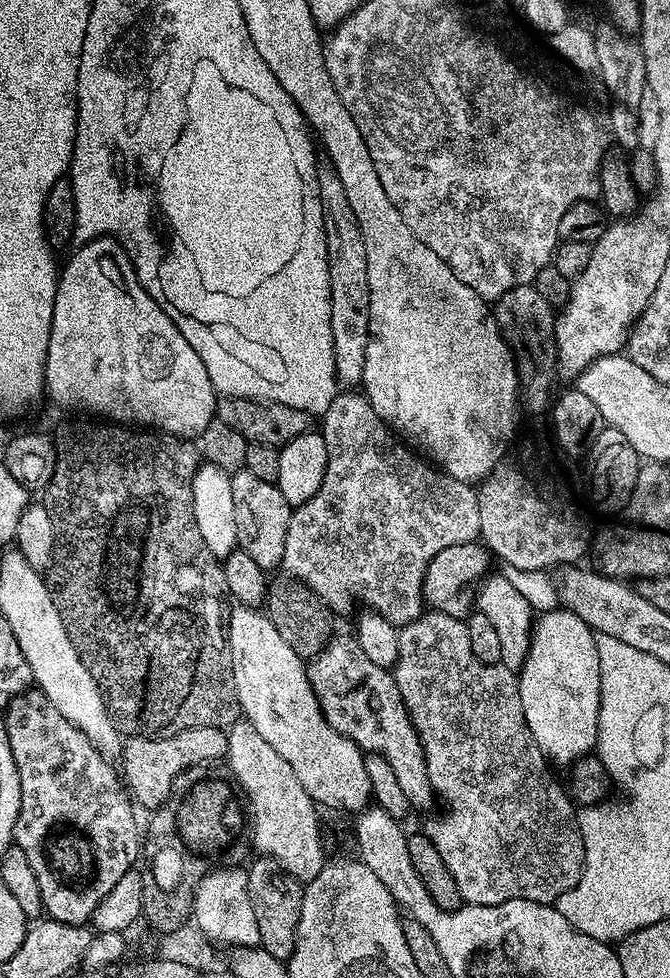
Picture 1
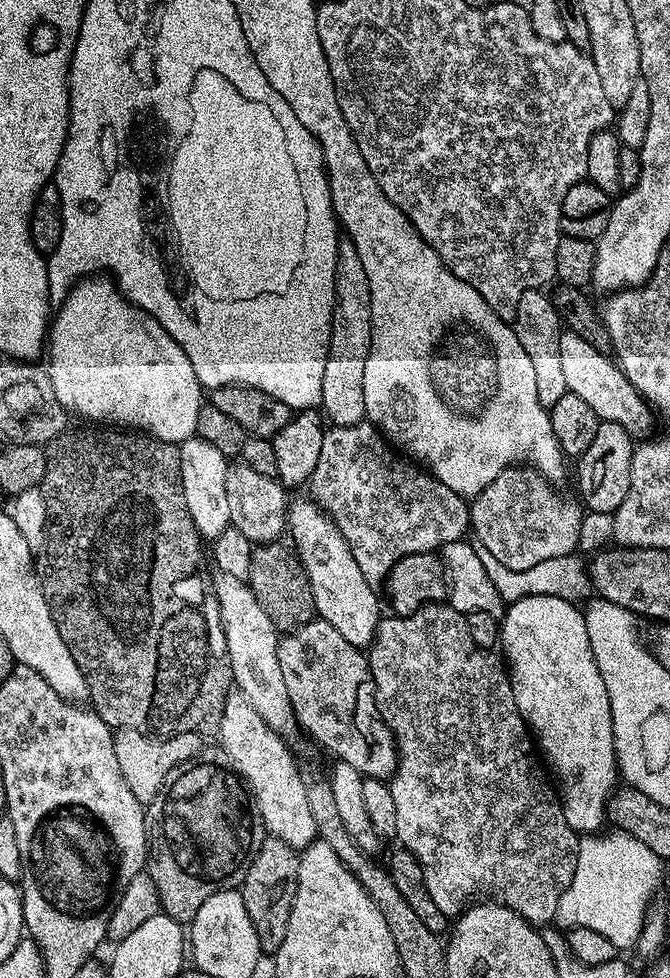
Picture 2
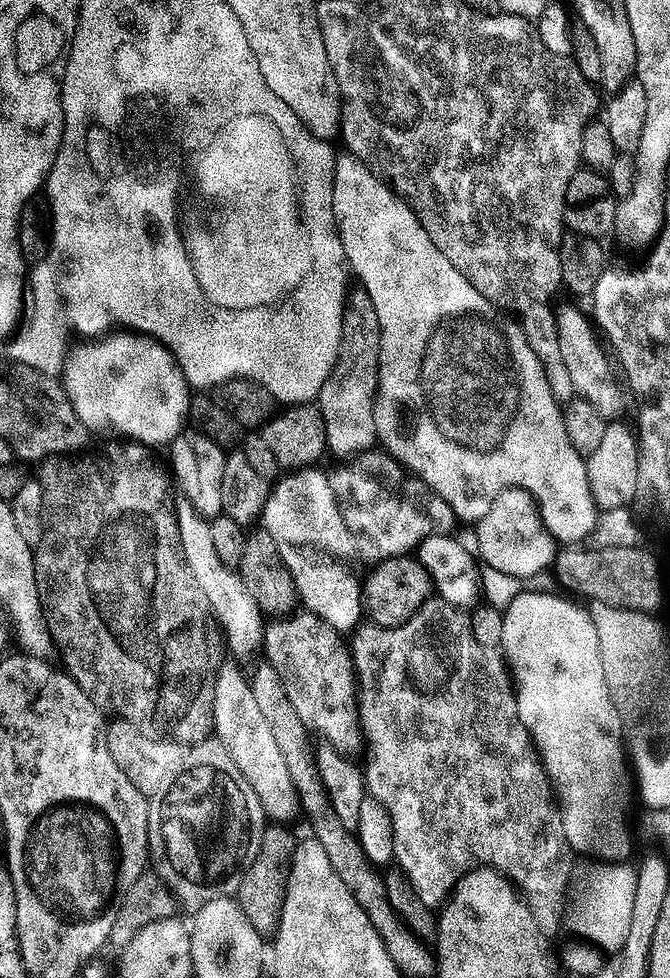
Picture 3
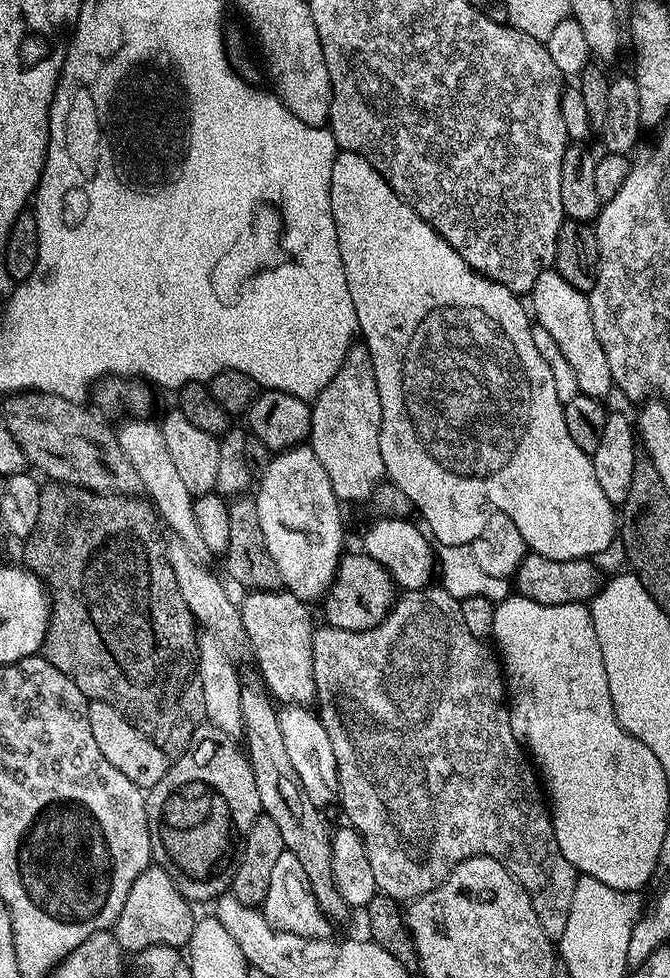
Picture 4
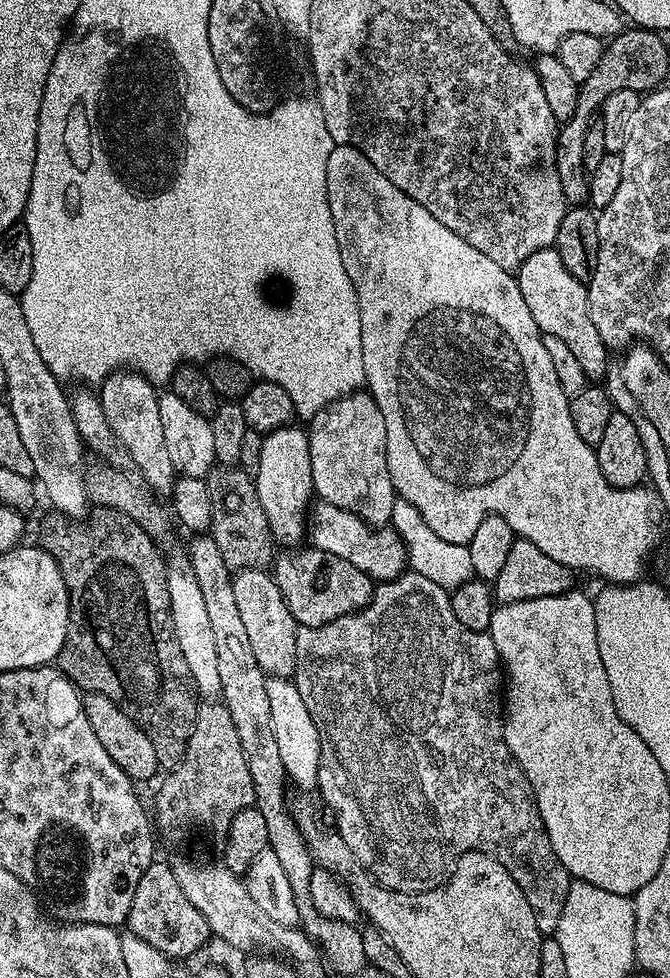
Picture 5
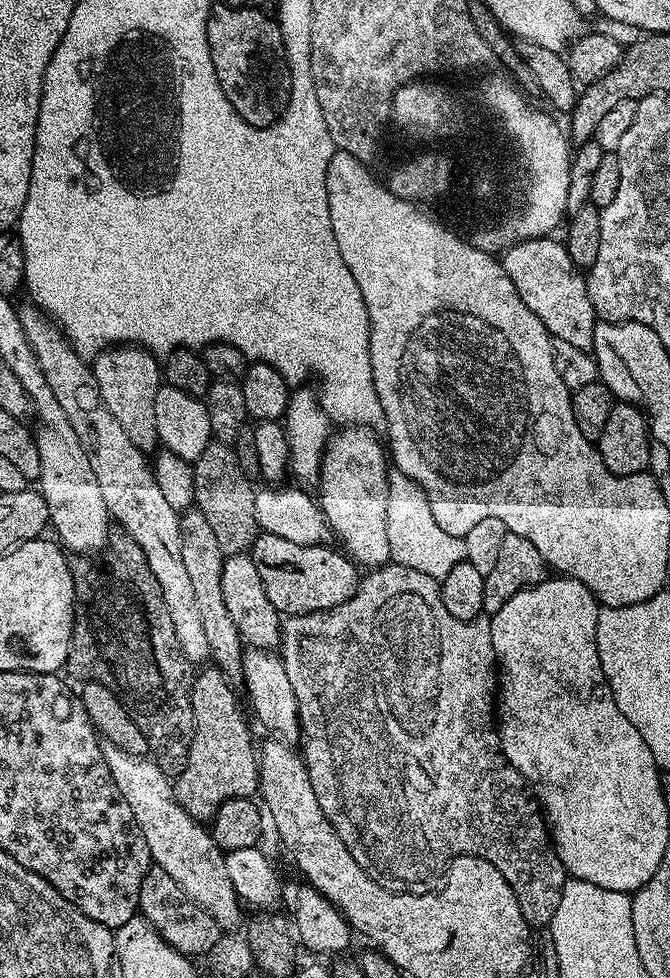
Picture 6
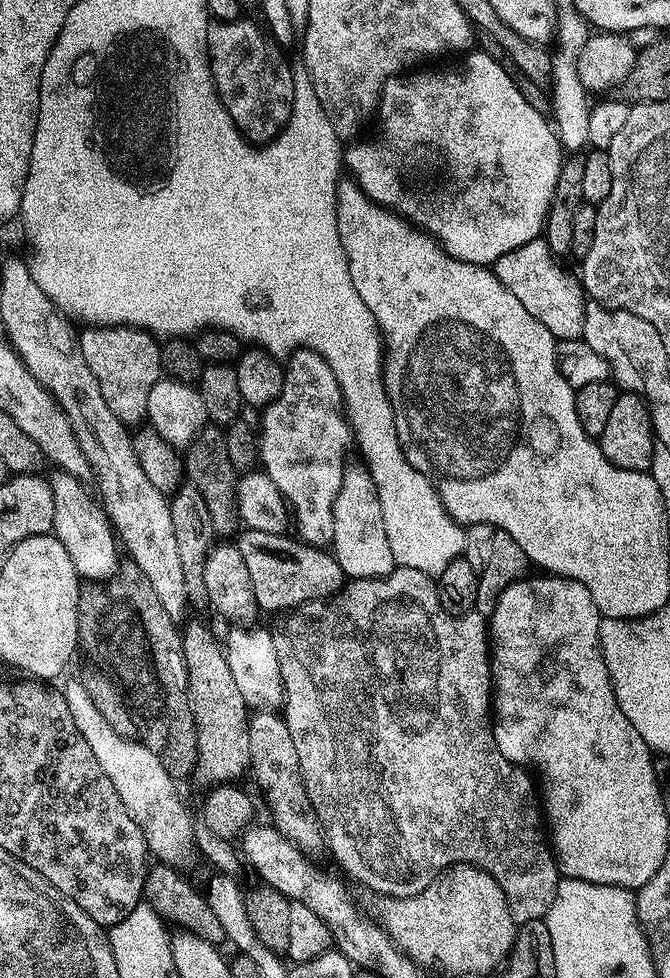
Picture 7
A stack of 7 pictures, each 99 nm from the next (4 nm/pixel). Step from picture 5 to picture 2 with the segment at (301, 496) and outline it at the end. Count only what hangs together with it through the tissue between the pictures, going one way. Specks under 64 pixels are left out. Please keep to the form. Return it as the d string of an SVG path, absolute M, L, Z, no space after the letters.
M311 498L293 499L288 506L286 532L289 537L292 535L291 547L308 576L310 590L314 594L316 616L321 620L330 622L330 626L334 626L334 630L338 630L338 634L342 634L342 638L346 638L346 642L350 642L350 646L361 650L367 649L373 638L376 637L376 627L380 625L382 619L380 600L376 597L377 589L362 574L350 546L338 530L338 526L328 513L320 509L320 505L315 500Z

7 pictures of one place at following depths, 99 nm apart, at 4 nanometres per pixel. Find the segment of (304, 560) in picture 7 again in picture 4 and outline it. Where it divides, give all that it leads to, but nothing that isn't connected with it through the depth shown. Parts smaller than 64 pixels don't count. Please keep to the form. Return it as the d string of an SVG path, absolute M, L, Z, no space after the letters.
M360 550L351 552L341 556L336 577L322 597L323 623L329 628L361 632L378 626L388 617L388 611L398 599L398 589L392 575L381 564L374 562L374 558L365 556Z

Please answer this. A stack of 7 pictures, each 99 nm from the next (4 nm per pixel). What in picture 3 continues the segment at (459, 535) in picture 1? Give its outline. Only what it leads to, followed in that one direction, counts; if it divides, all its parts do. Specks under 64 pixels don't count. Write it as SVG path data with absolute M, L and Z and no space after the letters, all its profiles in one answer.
M369 450L359 457L354 468L332 472L331 482L346 530L354 538L356 555L361 561L379 562L405 553L407 544L419 545L433 535L432 516L420 500L404 489L406 473L393 456L383 450Z

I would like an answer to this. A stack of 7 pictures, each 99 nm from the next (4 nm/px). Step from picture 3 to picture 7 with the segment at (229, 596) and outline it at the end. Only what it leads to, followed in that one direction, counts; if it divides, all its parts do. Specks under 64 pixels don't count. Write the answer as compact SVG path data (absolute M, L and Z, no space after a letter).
M109 324L107 326L88 326L79 333L82 358L86 358L86 366L90 366L94 378L98 378L98 386L102 386L102 398L106 398L106 406L114 410L114 414L126 426L136 426L147 417L146 402L150 398L150 390L162 379L160 366L161 341L153 333L142 328L130 328L126 324Z

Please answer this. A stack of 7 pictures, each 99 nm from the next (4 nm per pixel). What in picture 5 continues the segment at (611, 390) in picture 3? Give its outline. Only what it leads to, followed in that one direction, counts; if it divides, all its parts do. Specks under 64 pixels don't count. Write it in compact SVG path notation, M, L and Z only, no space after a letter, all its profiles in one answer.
M555 247L543 248L530 254L530 258L526 258L526 262L522 262L518 270L518 279L522 298L526 298L526 306L541 333L544 336L562 338L562 342L566 342L578 366L582 366L585 381L603 381L608 375L610 350L602 342L594 321L590 318L585 281L574 278L574 274L570 274L570 270L562 266L562 258L558 258Z

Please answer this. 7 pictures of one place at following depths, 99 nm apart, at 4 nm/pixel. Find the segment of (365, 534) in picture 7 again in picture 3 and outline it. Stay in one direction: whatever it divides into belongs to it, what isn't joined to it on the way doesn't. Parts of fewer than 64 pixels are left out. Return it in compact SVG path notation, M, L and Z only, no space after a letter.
M363 291L351 293L350 303L342 318L342 338L338 342L338 358L330 378L322 386L318 407L324 423L324 442L336 456L359 457L377 443L374 426L376 379L380 377L380 323Z

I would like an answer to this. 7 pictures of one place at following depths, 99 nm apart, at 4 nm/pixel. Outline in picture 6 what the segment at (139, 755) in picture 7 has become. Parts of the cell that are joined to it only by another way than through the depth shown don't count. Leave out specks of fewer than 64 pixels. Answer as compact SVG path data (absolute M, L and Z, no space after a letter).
M105 743L103 750L122 798L126 798L130 810L134 810L134 818L152 855L152 864L166 870L166 874L186 890L188 897L218 922L221 930L236 930L240 923L241 927L246 920L245 909L230 882L225 853L212 841L211 831L182 810L174 795L173 781L150 758L131 756L110 743Z

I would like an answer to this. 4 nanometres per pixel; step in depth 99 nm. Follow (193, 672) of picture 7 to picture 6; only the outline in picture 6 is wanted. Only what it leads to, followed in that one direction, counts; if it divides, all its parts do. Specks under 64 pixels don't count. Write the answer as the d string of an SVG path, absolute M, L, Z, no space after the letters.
M204 666L195 673L192 680L192 713L194 714L194 730L192 731L192 745L184 769L174 780L174 795L176 801L194 819L201 822L211 821L216 811L224 803L234 798L252 798L257 795L260 786L260 765L258 752L252 748L252 734L244 722L244 712L240 709L240 700L231 688L229 677L225 676L215 666Z

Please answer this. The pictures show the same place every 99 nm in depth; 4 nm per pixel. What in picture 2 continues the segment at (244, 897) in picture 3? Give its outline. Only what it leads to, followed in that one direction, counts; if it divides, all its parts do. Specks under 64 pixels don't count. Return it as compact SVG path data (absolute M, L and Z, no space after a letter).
M265 835L262 846L239 889L245 900L246 911L258 936L261 953L274 954L286 938L286 926L290 926L290 910L296 893L296 875L300 858L297 849L286 846L278 838Z

